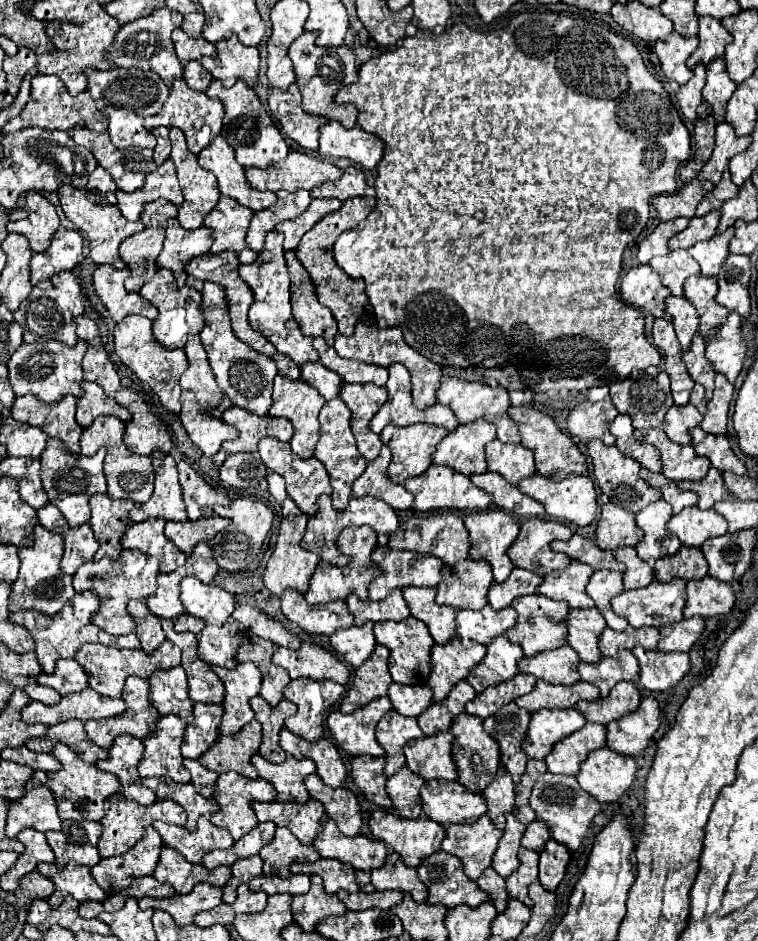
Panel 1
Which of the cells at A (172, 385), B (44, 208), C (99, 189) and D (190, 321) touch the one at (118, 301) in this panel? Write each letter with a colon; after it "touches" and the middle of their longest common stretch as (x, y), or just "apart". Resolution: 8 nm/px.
A: touches (136, 314)
B: apart
C: touches (110, 265)
D: touches (151, 303)

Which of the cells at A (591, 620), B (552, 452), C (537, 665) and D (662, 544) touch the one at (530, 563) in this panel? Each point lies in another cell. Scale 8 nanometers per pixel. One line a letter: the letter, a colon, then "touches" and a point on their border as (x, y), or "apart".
A: apart
B: apart
C: apart
D: apart

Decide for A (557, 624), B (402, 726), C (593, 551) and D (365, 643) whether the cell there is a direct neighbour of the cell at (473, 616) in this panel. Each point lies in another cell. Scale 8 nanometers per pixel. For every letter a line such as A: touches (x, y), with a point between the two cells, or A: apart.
A: touches (515, 619)
B: apart
C: apart
D: apart

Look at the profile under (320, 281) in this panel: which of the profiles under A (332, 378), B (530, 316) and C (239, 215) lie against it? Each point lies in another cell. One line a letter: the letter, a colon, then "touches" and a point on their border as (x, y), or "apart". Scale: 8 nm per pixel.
A: apart
B: touches (343, 269)
C: apart

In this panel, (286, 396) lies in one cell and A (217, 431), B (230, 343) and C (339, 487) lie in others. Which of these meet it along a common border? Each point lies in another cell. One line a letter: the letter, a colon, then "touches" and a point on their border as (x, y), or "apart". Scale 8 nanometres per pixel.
A: apart
B: touches (271, 394)
C: touches (319, 427)

